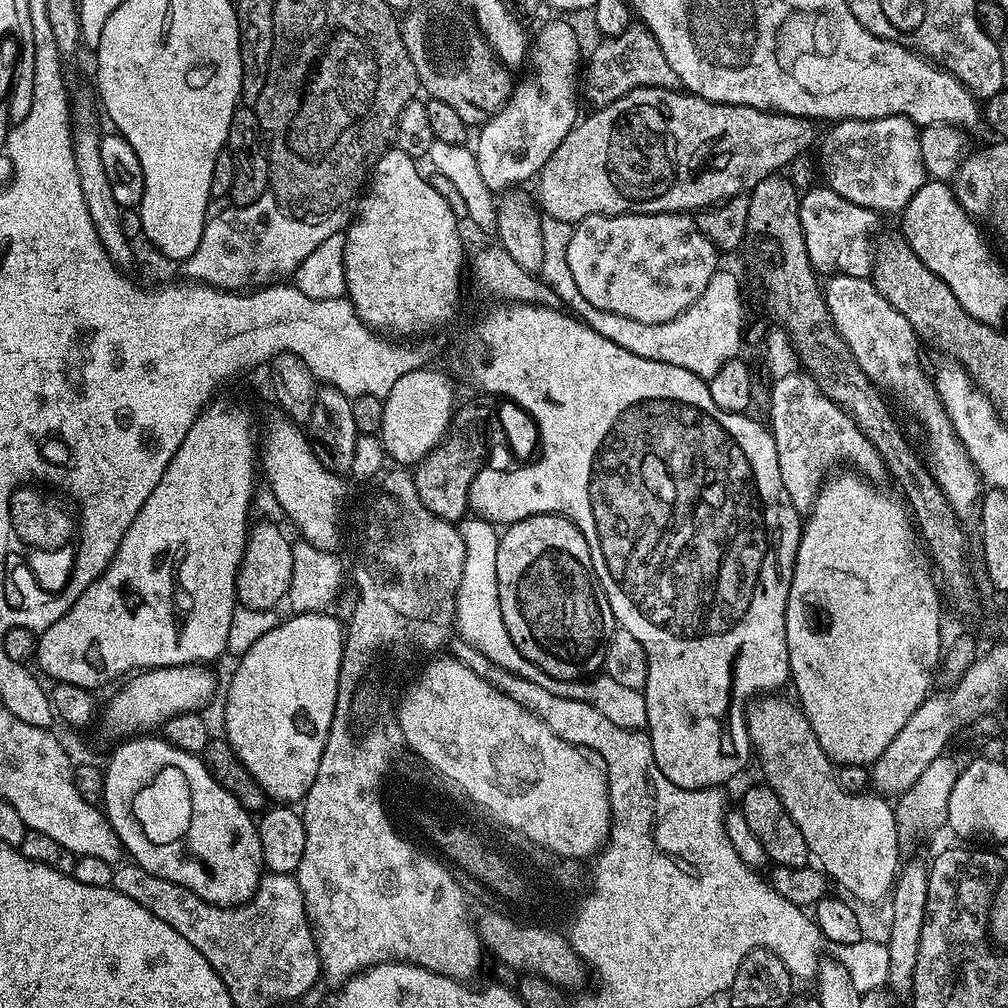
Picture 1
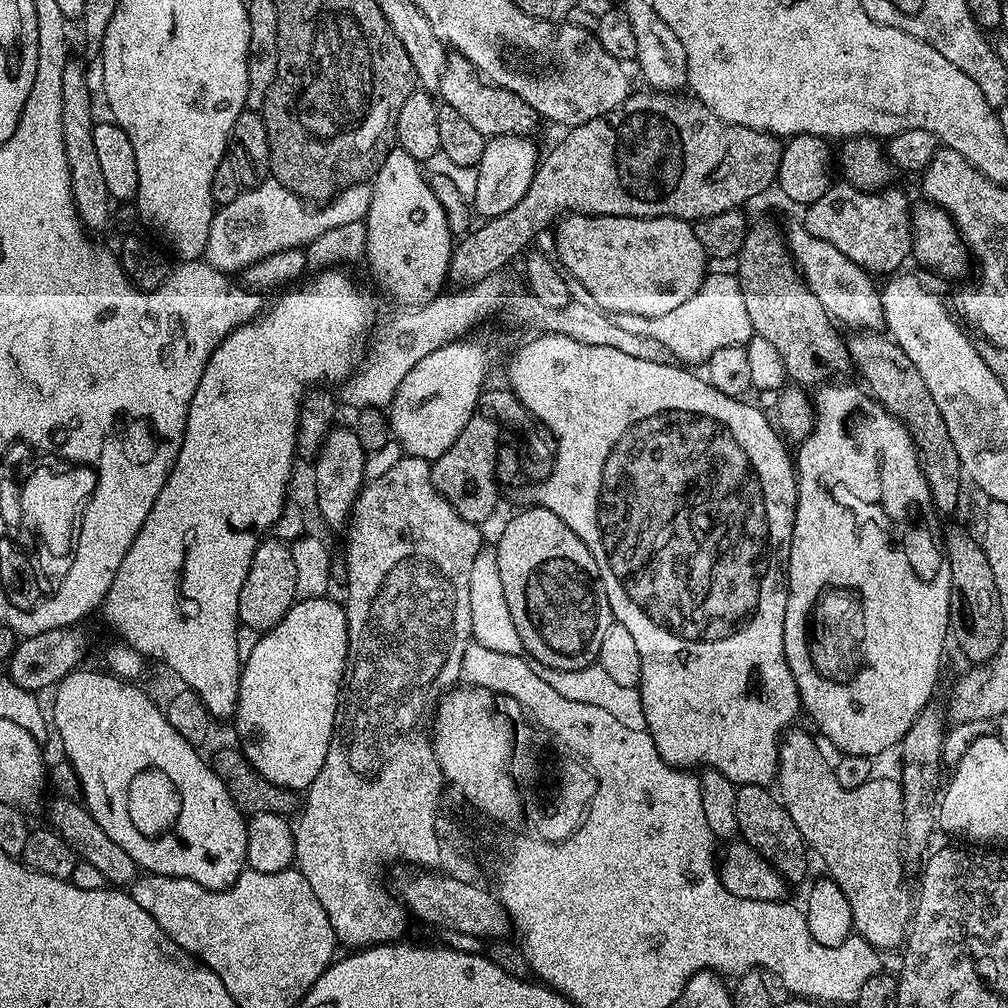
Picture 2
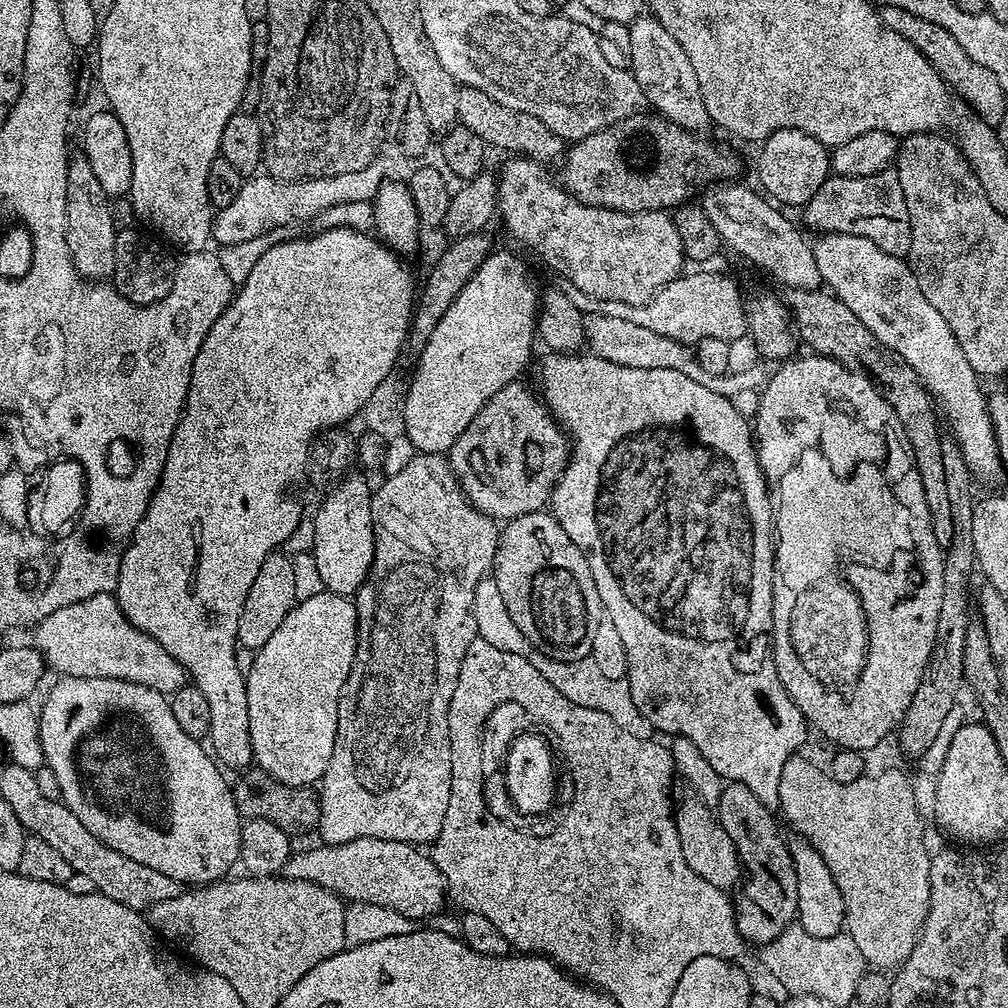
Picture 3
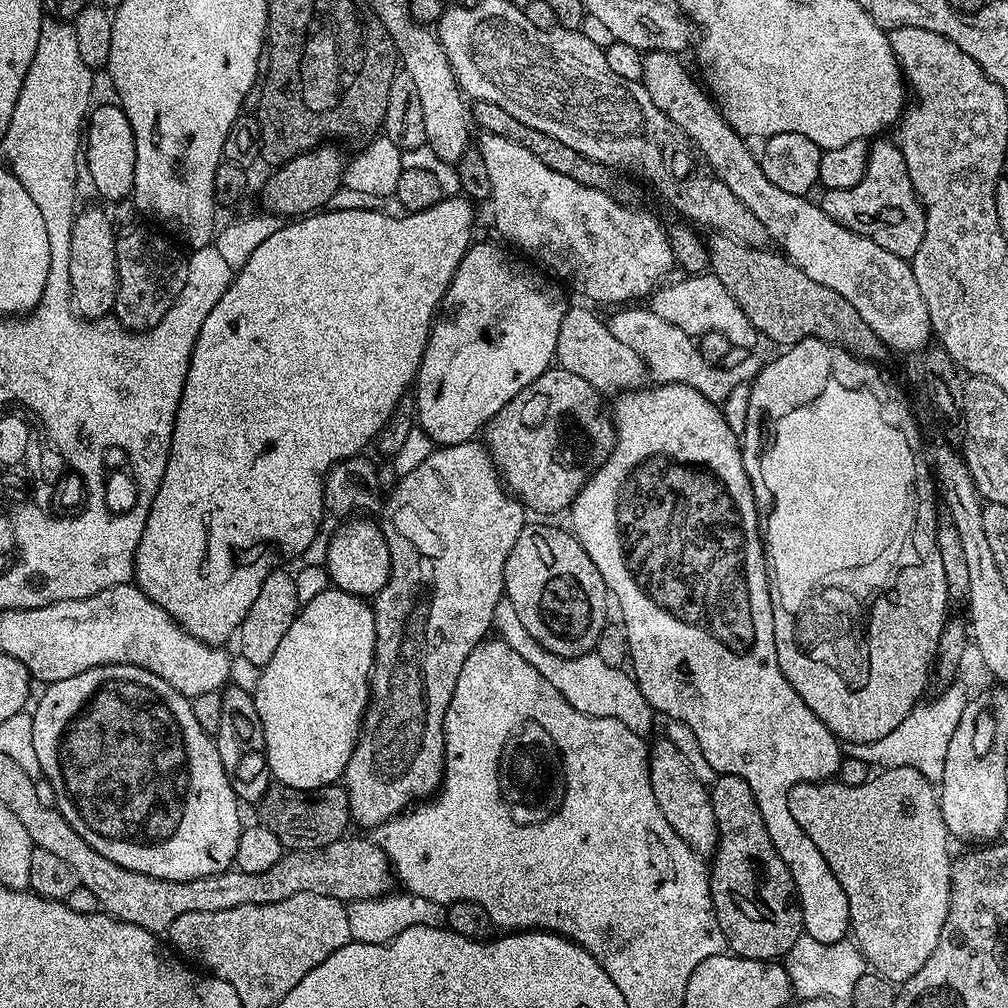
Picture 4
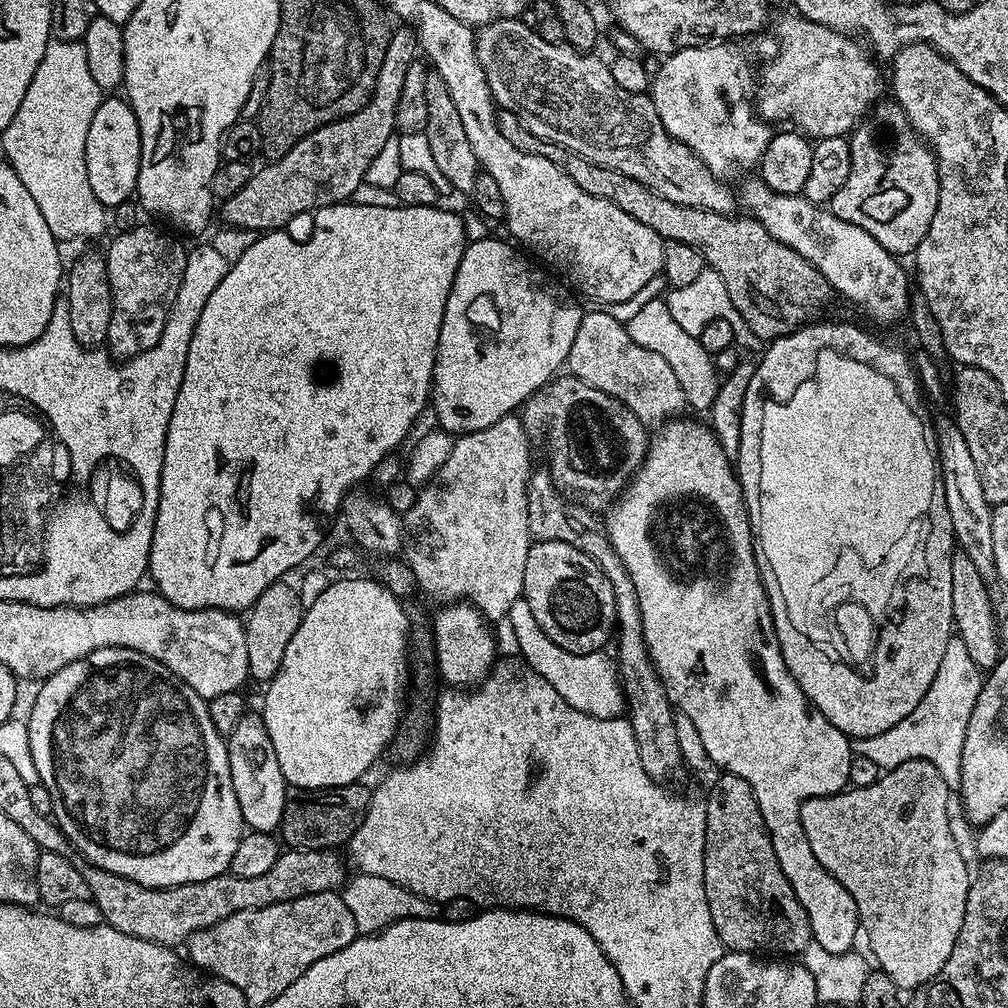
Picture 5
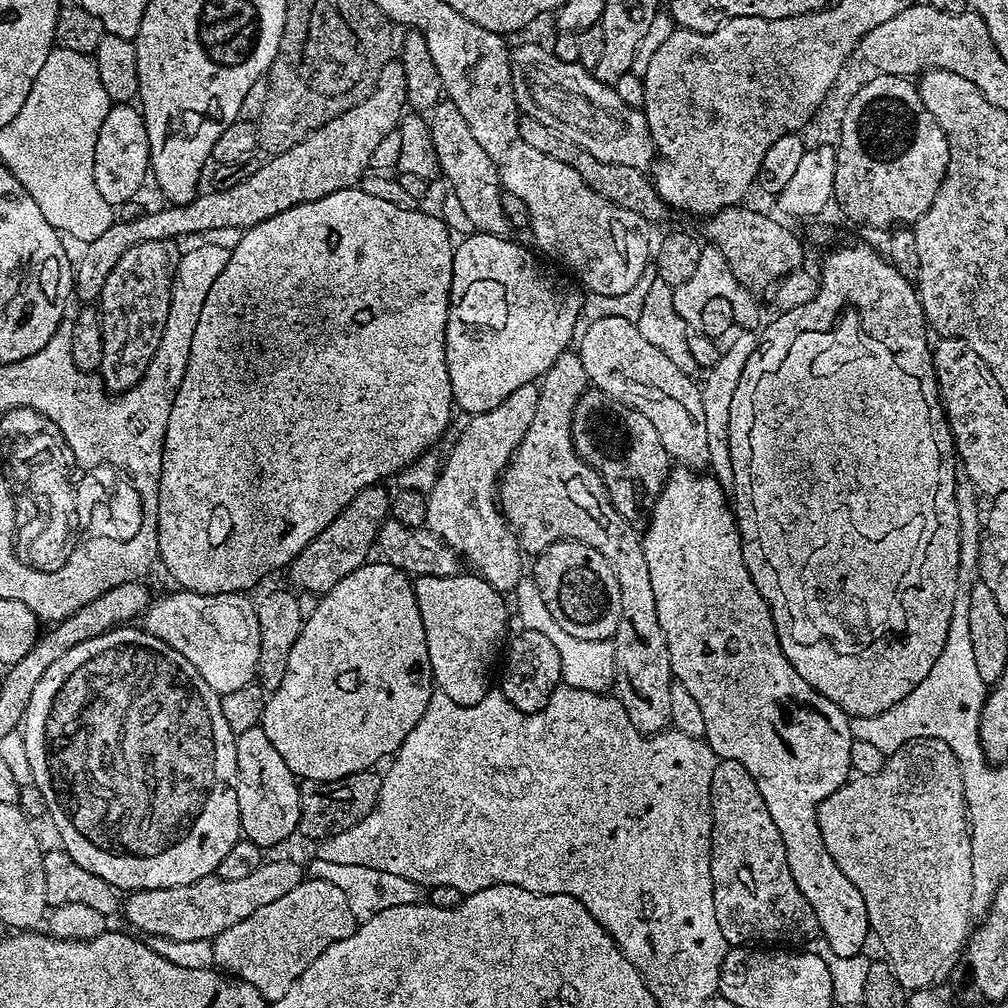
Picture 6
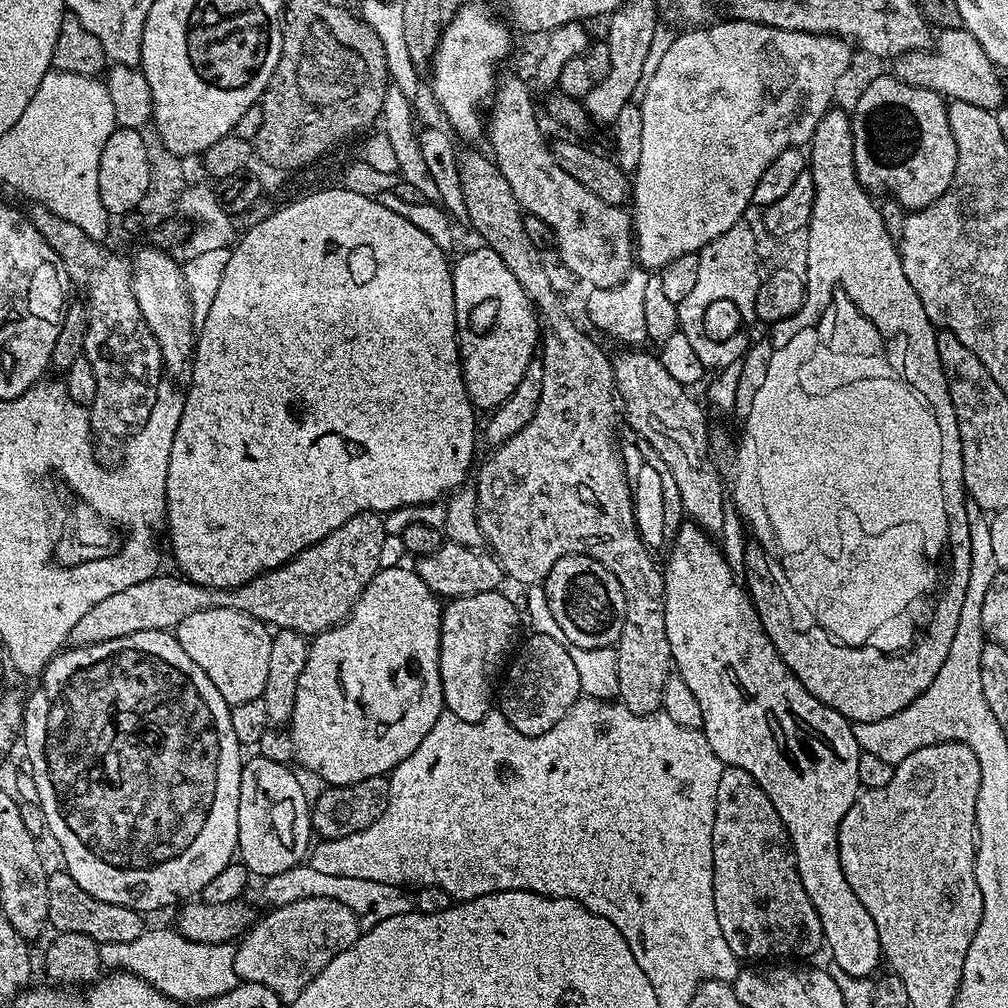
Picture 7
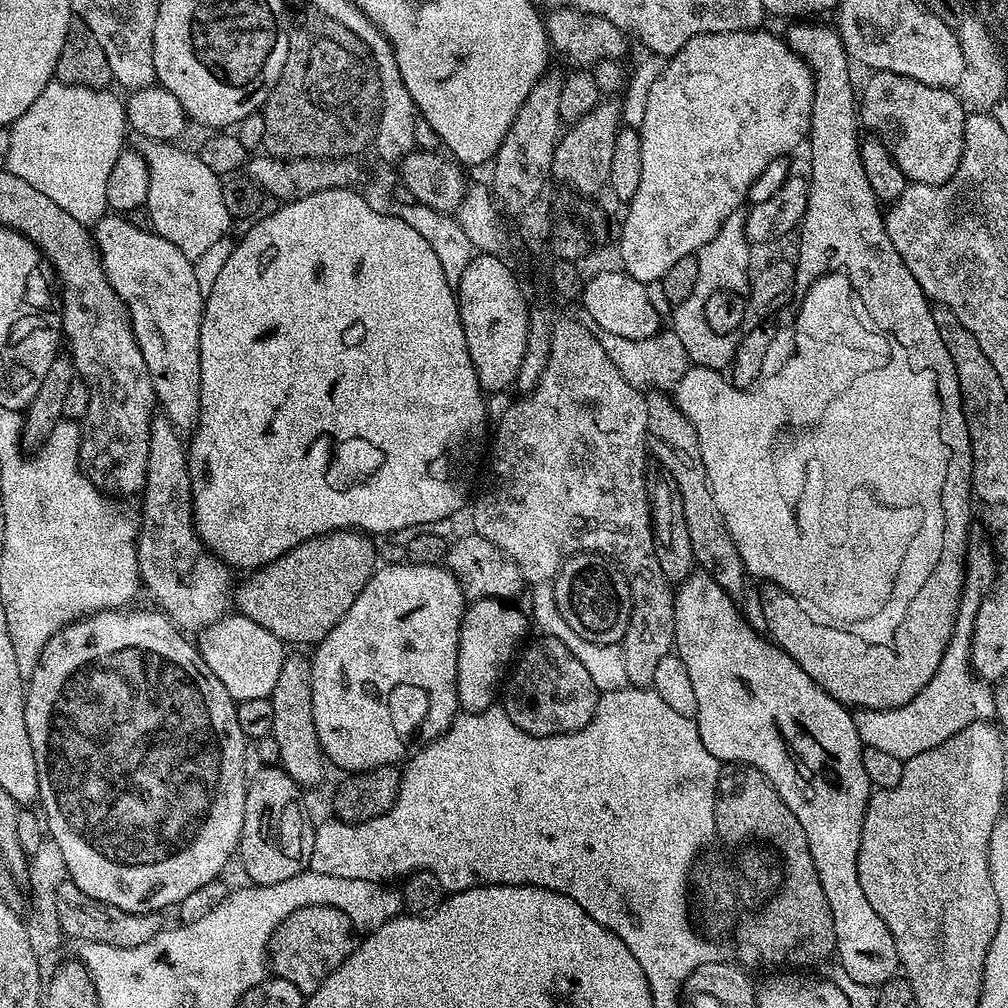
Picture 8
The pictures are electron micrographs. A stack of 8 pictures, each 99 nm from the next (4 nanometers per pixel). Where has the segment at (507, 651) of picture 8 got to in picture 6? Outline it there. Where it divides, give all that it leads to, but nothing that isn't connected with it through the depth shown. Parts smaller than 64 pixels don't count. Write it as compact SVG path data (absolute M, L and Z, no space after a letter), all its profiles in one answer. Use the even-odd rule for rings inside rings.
M457 574L454 576L418 576L415 577L412 589L418 598L418 612L422 614L422 626L426 626L426 650L430 650L430 670L432 671L432 678L435 687L442 694L446 694L446 698L450 698L450 702L454 702L463 708L470 708L475 704L482 702L482 698L486 698L490 691L488 683L492 680L492 671L497 671L498 661L501 659L502 653L506 648L506 641L509 639L510 631L508 632L508 612L510 616L510 608L504 605L505 597L497 592L475 574Z

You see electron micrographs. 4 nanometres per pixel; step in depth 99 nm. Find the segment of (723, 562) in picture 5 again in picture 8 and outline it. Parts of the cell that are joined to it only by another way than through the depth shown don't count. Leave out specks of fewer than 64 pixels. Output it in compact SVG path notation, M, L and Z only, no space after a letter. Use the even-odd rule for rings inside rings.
M699 570L693 571L678 585L675 594L674 652L686 664L694 686L697 699L694 719L702 746L722 762L757 768L772 783L774 790L778 790L778 798L786 802L790 814L798 818L806 834L806 846L810 846L810 858L814 858L822 894L826 894L830 914L834 914L835 955L840 956L843 975L856 984L879 986L886 983L897 975L900 959L894 938L890 930L886 930L886 922L874 914L874 906L866 902L866 894L862 894L862 886L858 883L858 842L862 838L868 798L874 789L862 767L864 745L858 738L852 712L819 688L790 654L753 628L746 616L744 620L743 614L736 609L737 601L728 596L714 578Z

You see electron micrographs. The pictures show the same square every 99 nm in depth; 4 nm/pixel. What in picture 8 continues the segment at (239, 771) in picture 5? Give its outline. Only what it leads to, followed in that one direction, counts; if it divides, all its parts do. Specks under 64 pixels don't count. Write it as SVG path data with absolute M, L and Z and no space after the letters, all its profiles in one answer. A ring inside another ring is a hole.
M264 766L259 770L261 772L253 780L251 777L246 784L246 806L238 860L240 856L244 872L251 883L273 884L286 878L294 878L294 874L305 871L311 865L316 830L313 821L308 821L308 816L304 813L304 800L300 797L301 785L296 784L294 778L290 778L290 774L286 774L279 766Z

